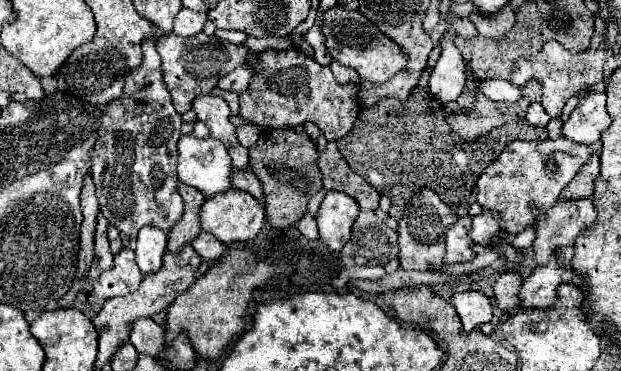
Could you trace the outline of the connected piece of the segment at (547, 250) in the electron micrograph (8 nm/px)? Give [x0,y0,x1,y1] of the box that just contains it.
[532,200,596,264]

